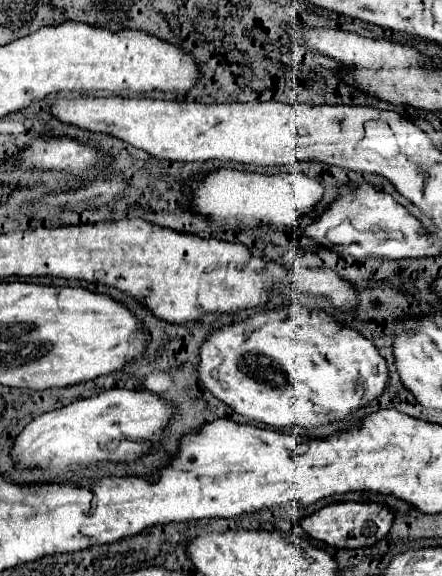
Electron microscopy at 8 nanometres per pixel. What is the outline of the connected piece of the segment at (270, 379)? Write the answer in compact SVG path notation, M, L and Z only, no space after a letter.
M277 309L277 311L267 311L267 313L257 313L253 317L249 317L243 323L235 323L229 327L223 327L219 331L215 331L203 345L201 345L201 353L199 353L199 379L203 381L203 385L217 397L221 399L225 405L229 405L235 413L257 421L257 423L265 423L271 427L303 427L303 429L317 429L321 425L329 425L335 421L343 421L347 419L351 413L355 413L355 409L369 405L371 401L379 399L385 391L385 387L389 385L389 369L385 359L379 355L377 347L365 339L363 335L359 335L357 331L349 329L349 327L341 327L341 323L337 323L335 319L323 315L321 311L317 315L289 315L287 309Z

